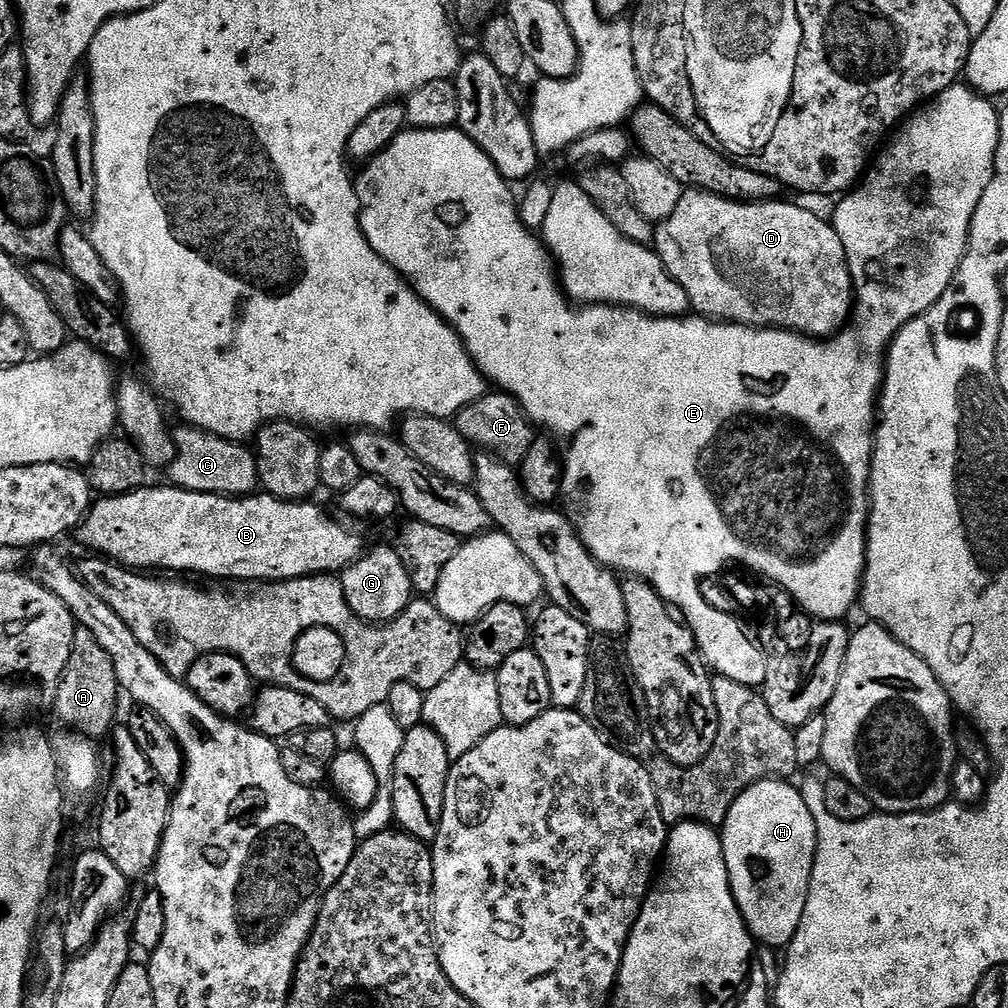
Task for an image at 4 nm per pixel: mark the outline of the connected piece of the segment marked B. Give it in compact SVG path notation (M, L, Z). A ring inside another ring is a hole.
M145 486L136 489L134 492L127 492L125 496L105 496L103 498L97 499L93 503L92 507L88 509L87 516L84 517L80 522L80 527L78 529L78 535L80 535L80 540L88 548L93 548L93 553L99 554L101 557L107 558L125 568L131 568L133 570L156 570L152 568L169 568L169 573L172 574L184 574L180 572L201 572L204 576L217 576L220 580L252 580L248 582L275 582L277 580L293 580L299 576L319 576L321 574L336 574L341 570L348 567L349 564L354 563L357 558L362 555L362 549L365 547L364 540L351 528L348 524L343 524L340 520L331 520L318 505L312 504L316 502L301 502L298 500L280 500L277 496L270 496L267 494L249 494L247 496L242 496L239 498L233 498L230 496L216 496L214 494L206 494L205 492L187 492L185 488L178 488L175 486L167 486L168 488L151 488L151 486Z

